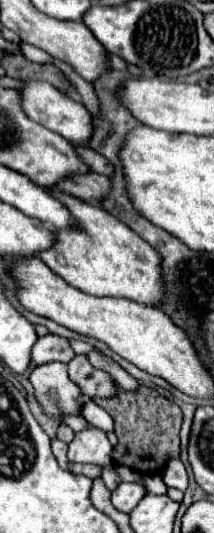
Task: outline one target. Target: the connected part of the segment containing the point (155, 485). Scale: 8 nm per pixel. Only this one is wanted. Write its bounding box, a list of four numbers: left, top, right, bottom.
[144,477,166,495]

